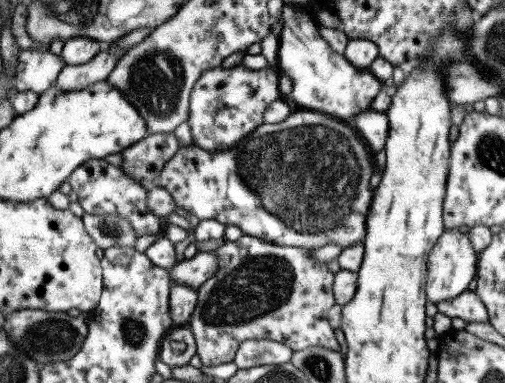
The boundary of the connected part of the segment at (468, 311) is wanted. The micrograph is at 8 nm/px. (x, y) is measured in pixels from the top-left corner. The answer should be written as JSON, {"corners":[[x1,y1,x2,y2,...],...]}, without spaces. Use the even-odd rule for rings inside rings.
{"corners":[[465,290,452,300,443,300,435,304,437,313,465,322,489,322,486,309,475,295,475,291]]}

